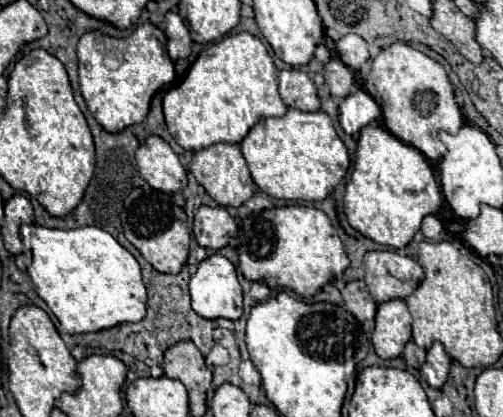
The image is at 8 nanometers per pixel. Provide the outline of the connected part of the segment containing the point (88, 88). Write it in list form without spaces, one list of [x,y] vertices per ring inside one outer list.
[[[153,23],[139,25],[123,39],[113,39],[99,31],[85,33],[79,39],[77,57],[81,95],[95,121],[105,131],[119,133],[135,123],[141,123],[149,113],[153,95],[173,81],[173,61],[167,57],[165,43],[167,39],[163,37],[163,31]]]

